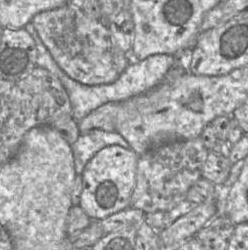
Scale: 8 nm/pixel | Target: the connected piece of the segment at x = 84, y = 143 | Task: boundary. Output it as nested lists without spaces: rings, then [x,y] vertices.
[[[98,129],[88,134],[80,134],[76,142],[71,145],[76,174],[81,175],[89,160],[98,151],[111,145],[131,149],[127,141],[116,131]]]

